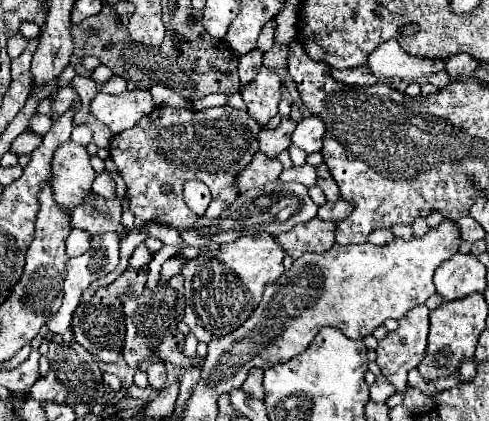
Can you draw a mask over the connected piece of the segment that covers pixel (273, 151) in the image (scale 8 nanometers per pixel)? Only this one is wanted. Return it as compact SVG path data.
M282 117L282 123L276 129L262 129L258 135L260 151L268 157L280 155L284 149L290 147L290 135L296 129L296 121L290 117Z

